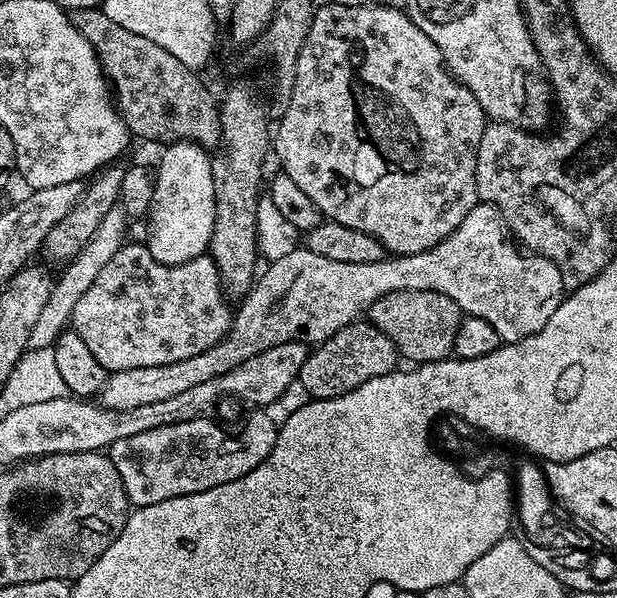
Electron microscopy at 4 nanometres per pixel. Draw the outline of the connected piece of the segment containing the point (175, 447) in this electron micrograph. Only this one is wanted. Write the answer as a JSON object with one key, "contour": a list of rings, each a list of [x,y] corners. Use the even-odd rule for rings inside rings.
{"contour":[[[264,409],[253,410],[243,423],[244,428],[237,435],[227,435],[220,428],[223,426],[219,422],[210,419],[162,425],[158,429],[150,429],[134,437],[122,437],[114,441],[114,445],[107,448],[106,454],[114,461],[114,469],[118,469],[118,477],[122,477],[126,497],[133,508],[158,505],[158,501],[170,501],[170,497],[186,497],[190,493],[202,493],[206,489],[214,489],[214,485],[226,485],[226,481],[238,481],[238,477],[246,477],[250,469],[262,465],[270,449],[274,449],[278,427],[274,421],[270,421]]]}

